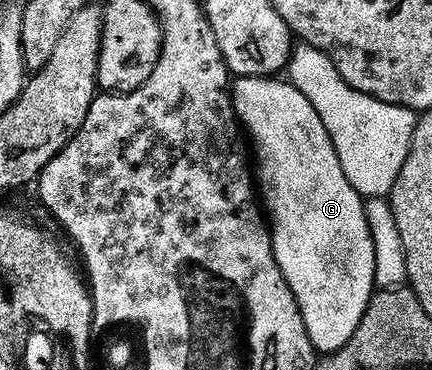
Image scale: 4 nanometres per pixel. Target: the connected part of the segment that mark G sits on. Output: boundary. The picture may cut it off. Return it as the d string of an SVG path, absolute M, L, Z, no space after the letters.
M241 76L231 85L231 90L232 109L236 111L236 118L240 121L243 131L250 137L251 147L252 144L256 147L256 156L254 152L254 176L258 181L259 199L270 217L272 249L276 255L278 266L298 302L298 310L302 314L302 322L306 322L306 334L310 334L310 342L313 348L320 354L338 350L354 334L354 330L368 305L368 299L374 291L374 242L370 238L370 226L366 222L366 214L364 213L365 201L360 193L354 190L354 186L350 186L346 174L342 174L342 162L338 162L334 142L330 142L330 134L327 133L326 126L323 125L318 110L314 110L314 106L306 98L306 94L299 92L287 79L269 78L267 76Z

